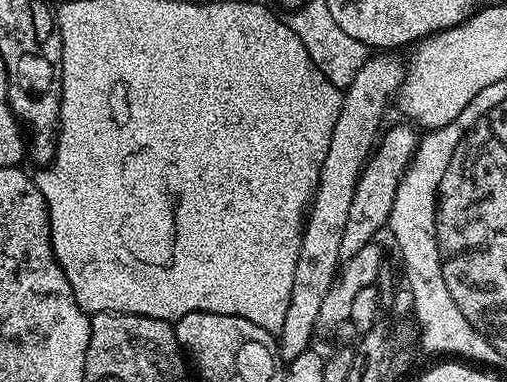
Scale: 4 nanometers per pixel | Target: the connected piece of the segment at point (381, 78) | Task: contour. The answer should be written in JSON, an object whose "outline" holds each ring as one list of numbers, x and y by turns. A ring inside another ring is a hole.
{"outline":[[375,55,366,60,343,94,343,106,329,139,319,184,315,186,313,200,305,217,297,271,293,271,293,295,289,297,289,311,277,334,277,353,284,362,297,359,297,355,312,348,311,340,317,337,317,315,321,315,321,303,325,303,325,295,331,293,331,284,337,280,340,272,341,235,349,219,349,203,353,203,353,191,359,182,359,175,380,136,379,124,383,121,383,112,390,101,392,104,393,94,403,81,404,66,399,66,391,57,394,56]]}

